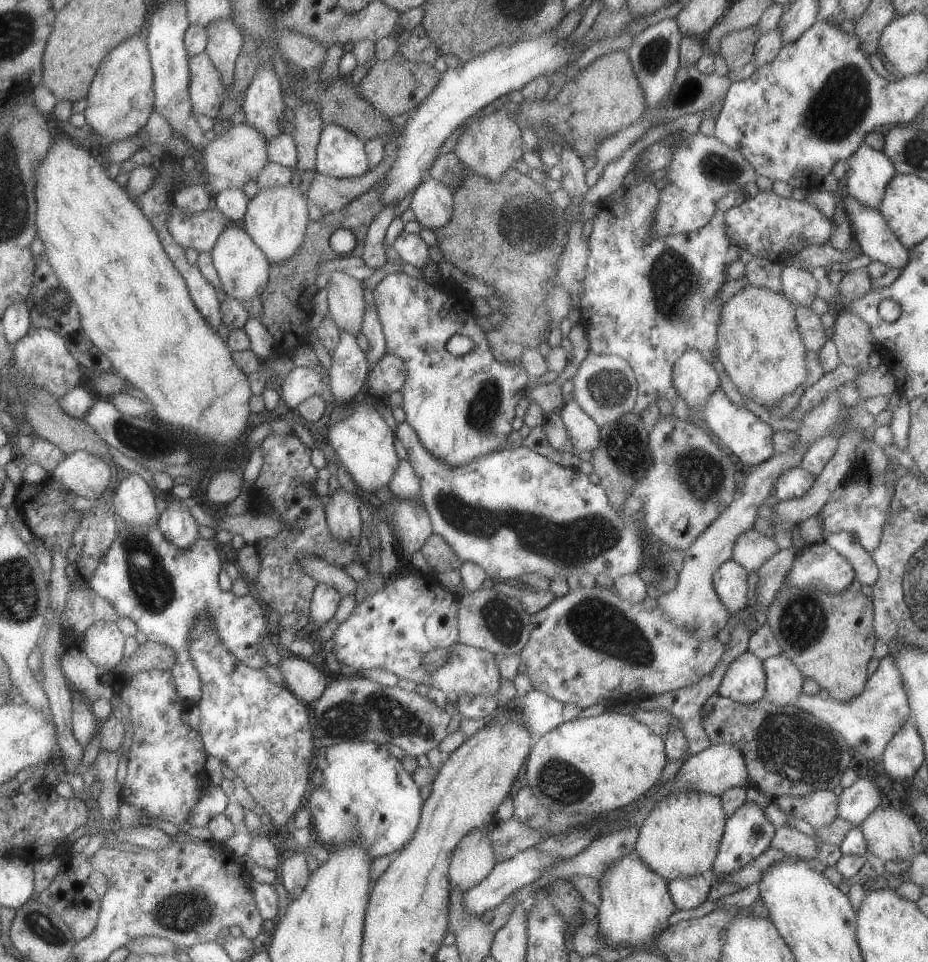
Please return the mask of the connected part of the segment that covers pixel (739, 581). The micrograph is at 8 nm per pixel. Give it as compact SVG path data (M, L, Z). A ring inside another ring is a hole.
M733 559L724 562L713 575L713 586L730 614L747 609L749 573Z

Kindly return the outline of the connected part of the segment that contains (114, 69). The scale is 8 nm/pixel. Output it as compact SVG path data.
M133 35L125 39L113 50L110 50L110 53L102 60L99 72L89 87L88 107L84 112L87 125L106 143L129 140L131 136L138 134L145 128L149 117L155 110L153 83L153 69L145 38L143 35Z

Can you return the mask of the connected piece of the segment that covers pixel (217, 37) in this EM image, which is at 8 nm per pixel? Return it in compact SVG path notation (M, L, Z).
M232 19L212 22L206 26L208 43L206 53L221 75L226 92L232 87L235 78L235 63L243 48L242 31Z

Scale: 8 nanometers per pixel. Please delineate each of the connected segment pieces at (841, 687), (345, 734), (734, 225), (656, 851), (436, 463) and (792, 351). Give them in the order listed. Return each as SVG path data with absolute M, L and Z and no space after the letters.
M785 584L768 608L766 624L777 639L782 655L800 670L804 678L812 678L825 695L838 701L850 701L864 691L869 680L867 666L873 658L877 641L874 618L871 598L851 587L840 593L826 593L811 587L792 587Z
M359 674L355 678L339 676L312 705L313 740L318 749L356 740L398 747L406 755L417 758L438 749L448 736L451 721L445 708L427 696L399 687L386 687Z
M759 190L752 197L747 195L740 206L728 209L725 222L732 244L748 250L752 256L778 262L781 262L781 253L795 255L806 246L830 242L832 236L832 218L823 216L818 208L814 208L806 200L799 202L793 197L782 198L773 190Z
M677 789L656 802L646 822L639 828L635 846L638 856L650 870L666 882L685 876L705 876L712 871L724 834L726 814L718 795Z
M407 421L398 424L395 429L395 435L402 441L408 453L408 460L418 476L421 483L421 500L428 510L433 532L442 536L448 545L454 550L455 554L462 562L472 562L480 566L492 580L510 580L521 577L526 573L536 573L540 577L546 577L551 582L554 579L564 577L565 579L575 576L578 577L583 573L607 574L610 578L616 579L620 576L638 573L643 566L643 540L644 534L650 534L644 522L644 514L640 510L633 512L630 510L614 509L609 502L607 493L601 485L592 484L589 476L583 474L575 468L562 468L558 464L554 464L548 458L532 452L528 448L524 448L522 444L518 448L511 450L495 451L491 454L481 455L466 465L450 465L438 458L435 458L420 443L418 434L415 434L414 428Z
M750 282L720 308L717 327L717 350L719 359L732 383L742 396L748 396L759 405L773 405L786 394L794 393L808 377L805 360L808 350L804 347L795 318L795 306L786 295L772 292L767 288L752 286Z

